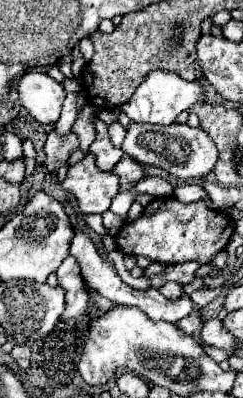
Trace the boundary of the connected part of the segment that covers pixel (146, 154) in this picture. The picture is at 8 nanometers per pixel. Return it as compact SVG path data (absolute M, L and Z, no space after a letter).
M132 122L126 134L126 140L122 144L122 150L142 162L152 164L158 168L168 170L178 180L190 180L190 178L202 178L210 174L218 162L218 150L214 146L214 140L198 126L190 128L188 124L170 124L170 126L156 126L156 124L136 124Z

